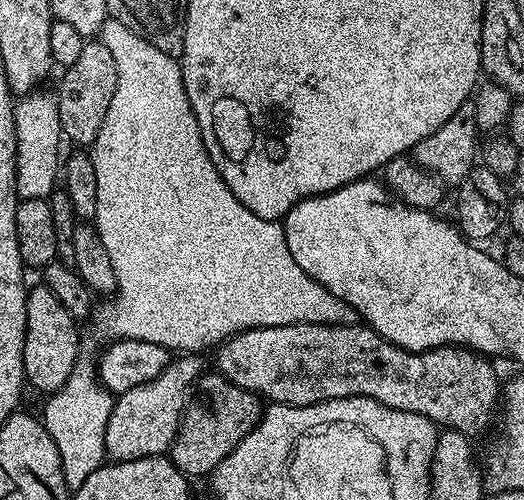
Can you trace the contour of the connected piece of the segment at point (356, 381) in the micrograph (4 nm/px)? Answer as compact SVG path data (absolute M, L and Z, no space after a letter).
M294 323L280 327L258 327L223 340L215 353L218 374L224 375L230 383L271 403L288 403L291 407L364 395L386 407L421 413L440 428L476 437L486 433L491 414L494 411L496 414L501 403L501 379L499 383L499 375L491 364L494 362L480 352L458 345L435 347L432 351L406 351L382 339L366 325Z

